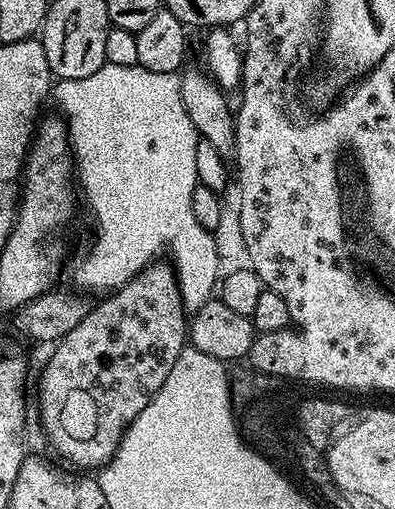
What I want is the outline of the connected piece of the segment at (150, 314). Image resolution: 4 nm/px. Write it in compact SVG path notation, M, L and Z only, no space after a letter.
M151 263L128 283L109 295L94 310L83 312L80 323L53 346L54 354L42 377L42 429L54 449L82 471L98 471L116 455L126 429L152 403L156 391L164 387L172 363L188 345L188 310L182 301L178 274L170 263Z

